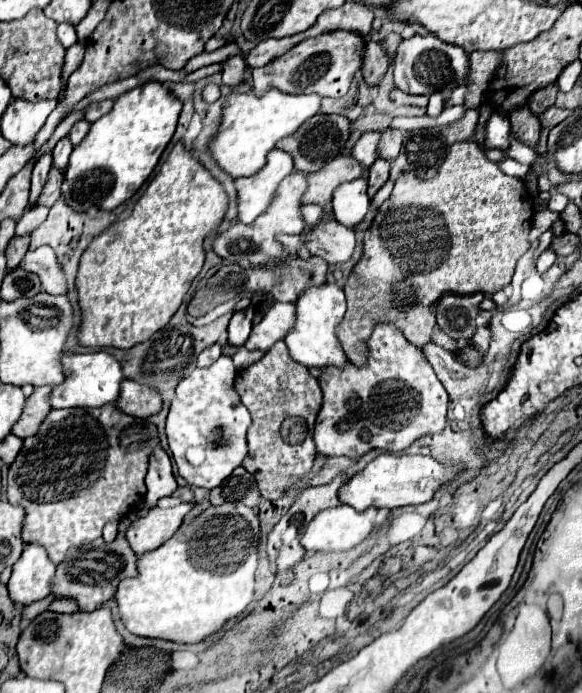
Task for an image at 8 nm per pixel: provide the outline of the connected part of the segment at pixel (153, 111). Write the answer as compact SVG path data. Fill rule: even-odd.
M148 81L114 99L112 111L90 125L88 135L70 155L62 183L66 203L76 211L84 211L92 205L112 211L130 199L150 177L160 155L170 143L180 111L182 101L158 81Z

